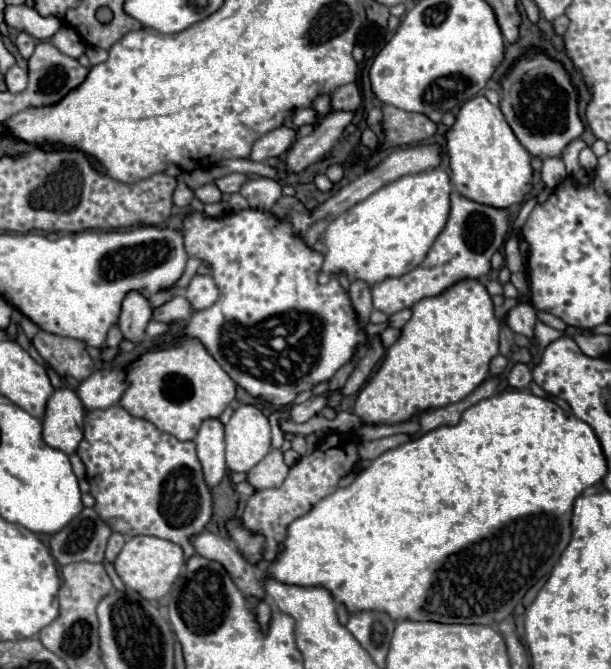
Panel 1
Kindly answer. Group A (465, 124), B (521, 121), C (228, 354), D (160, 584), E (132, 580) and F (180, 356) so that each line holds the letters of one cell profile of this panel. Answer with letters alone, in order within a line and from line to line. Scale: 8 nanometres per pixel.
A
B
C
D E
F

